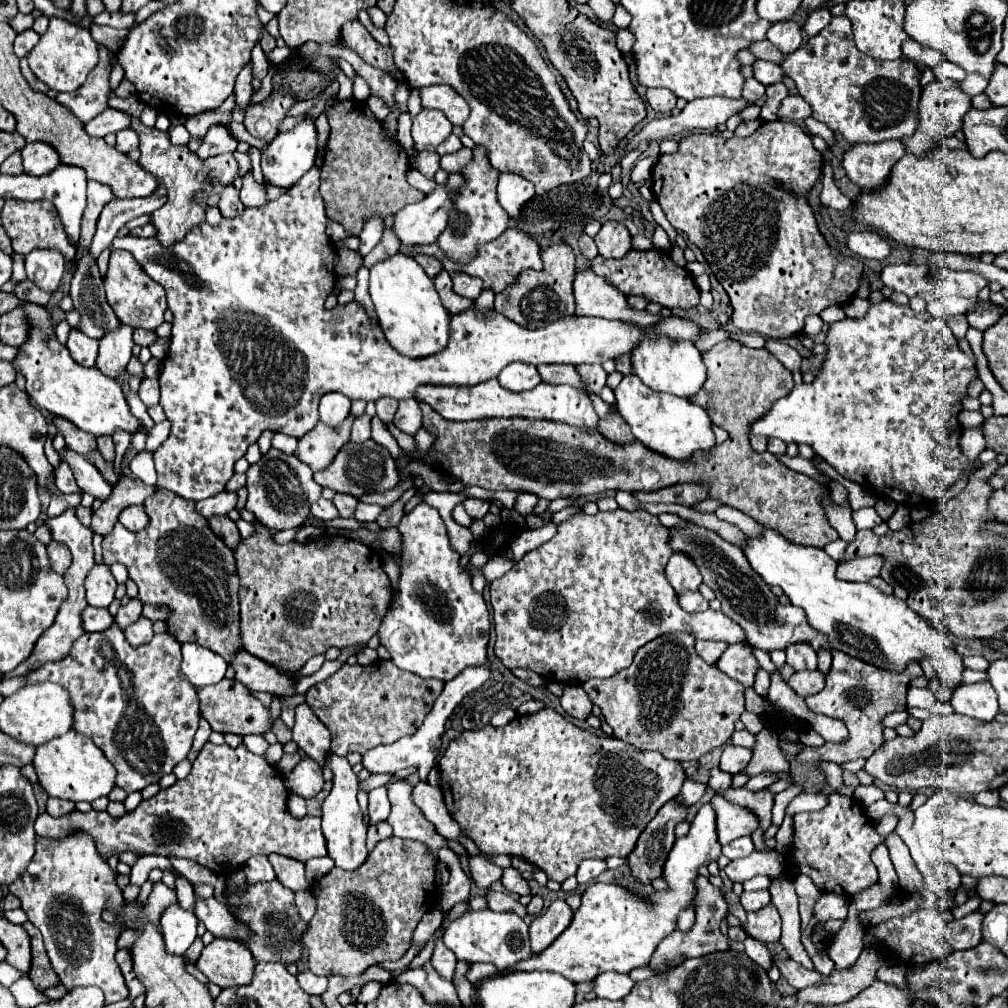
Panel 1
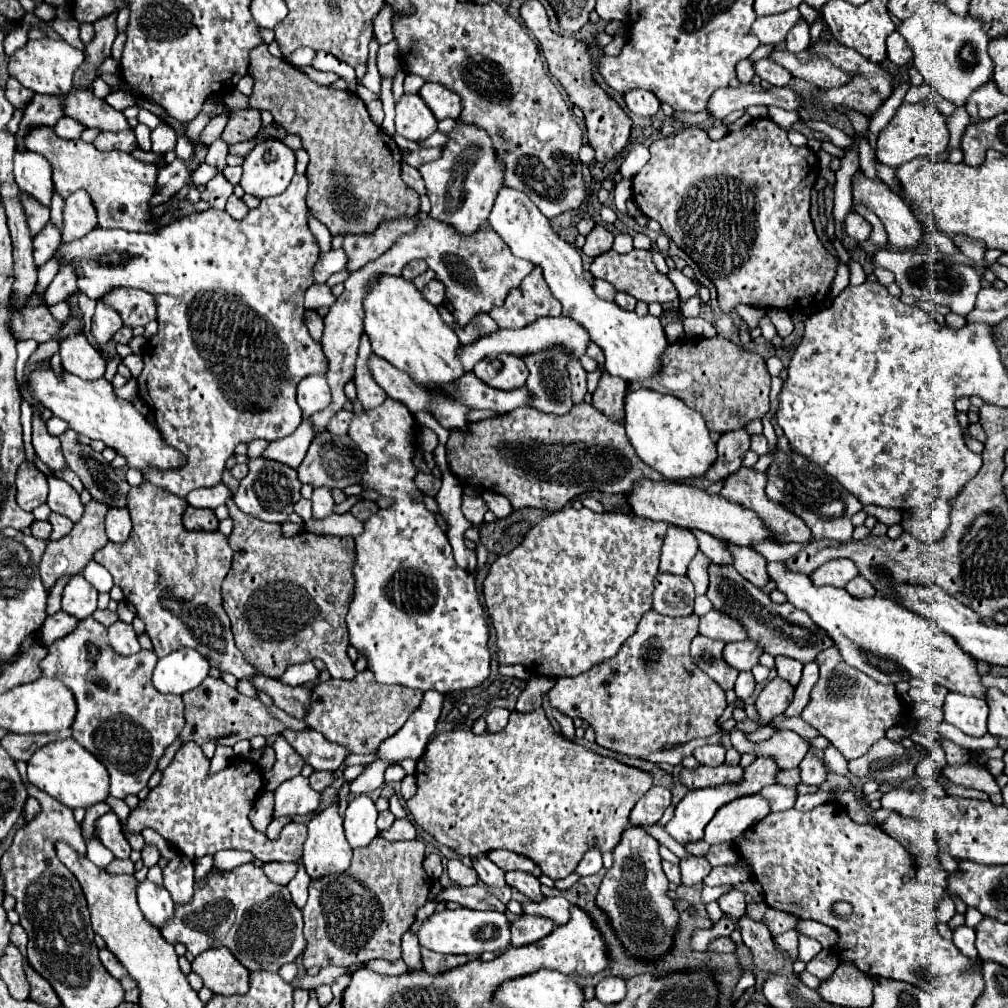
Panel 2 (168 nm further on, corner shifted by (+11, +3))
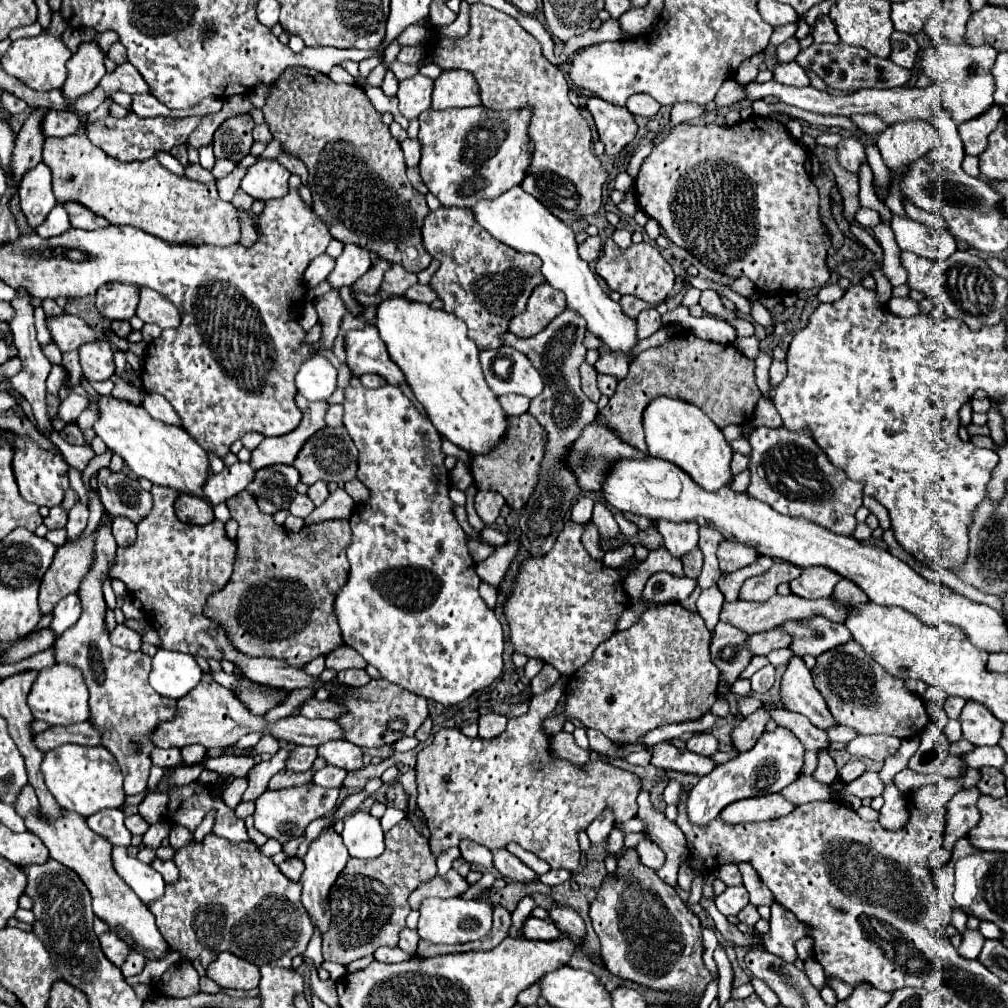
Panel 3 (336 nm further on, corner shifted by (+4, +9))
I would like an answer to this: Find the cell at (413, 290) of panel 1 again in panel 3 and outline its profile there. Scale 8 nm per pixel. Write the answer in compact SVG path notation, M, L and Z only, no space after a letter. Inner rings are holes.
M399 296L385 300L377 308L377 330L391 360L399 364L427 418L445 440L469 454L487 454L497 448L509 426L507 414L483 378L479 348L467 336L463 320Z

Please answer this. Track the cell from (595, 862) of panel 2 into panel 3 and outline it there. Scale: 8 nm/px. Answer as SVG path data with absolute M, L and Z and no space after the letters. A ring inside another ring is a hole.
M609 808L603 810L603 816L597 816L597 818L589 824L589 828L587 828L587 836L589 836L589 840L591 840L593 844L601 844L601 842L605 842L607 836L609 836L609 832L611 832L611 828L613 828L613 824L615 824L615 816L613 816L613 812L611 812Z

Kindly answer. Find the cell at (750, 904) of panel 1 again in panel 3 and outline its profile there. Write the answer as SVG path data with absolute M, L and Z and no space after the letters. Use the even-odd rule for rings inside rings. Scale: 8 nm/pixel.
M745 886L727 888L721 896L715 898L715 906L717 906L717 910L719 910L721 914L725 914L725 916L741 912L747 904L749 904L749 894L747 894Z

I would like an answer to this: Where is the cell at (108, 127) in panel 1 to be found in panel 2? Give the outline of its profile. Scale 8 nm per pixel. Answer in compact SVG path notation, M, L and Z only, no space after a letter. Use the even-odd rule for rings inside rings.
M64 116L64 118L60 118L60 120L58 120L58 124L54 126L54 130L56 130L56 134L58 134L60 138L78 140L78 138L80 138L80 134L82 134L86 128L84 128L84 124L82 124L82 122L76 122L74 118Z

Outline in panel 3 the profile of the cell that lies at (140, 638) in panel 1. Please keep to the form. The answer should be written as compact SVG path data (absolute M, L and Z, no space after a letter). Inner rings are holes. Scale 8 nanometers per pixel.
M117 624L117 628L111 632L109 640L111 640L113 646L119 646L119 648L125 648L125 650L131 650L131 652L141 648L141 636L135 630L131 630L123 624Z

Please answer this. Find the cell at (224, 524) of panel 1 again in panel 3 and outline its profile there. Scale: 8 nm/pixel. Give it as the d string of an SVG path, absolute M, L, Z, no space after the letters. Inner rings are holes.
M181 494L175 500L175 516L179 520L183 520L185 524L209 524L215 520L213 516L213 508L211 504L207 504L207 500L199 498L199 496L191 496L191 494Z

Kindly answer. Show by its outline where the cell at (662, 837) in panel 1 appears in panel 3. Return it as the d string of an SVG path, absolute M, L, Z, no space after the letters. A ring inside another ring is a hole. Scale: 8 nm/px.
M633 848L627 850L627 854L619 860L619 868L617 868L617 872L615 872L615 874L609 874L609 876L615 876L617 880L615 880L613 884L603 884L601 890L597 892L597 898L595 898L595 900L591 902L591 906L589 906L589 918L591 918L591 924L593 924L595 934L597 934L599 940L601 940L601 956L603 956L603 962L605 962L607 970L609 970L611 974L623 978L623 980L631 980L631 982L637 982L637 984L641 984L641 986L647 986L647 988L653 988L653 990L659 990L659 992L687 994L687 996L691 996L693 1006L697 1006L697 1004L701 1002L701 996L703 996L707 984L715 978L715 976L705 968L703 958L701 958L701 954L703 954L703 942L701 942L701 922L699 922L699 918L697 918L693 912L689 914L687 904L677 896L677 892L675 892L673 886L669 886L669 884L665 884L663 880L659 880L659 878L655 876L655 870L645 868L643 864L639 864L639 856L635 854Z

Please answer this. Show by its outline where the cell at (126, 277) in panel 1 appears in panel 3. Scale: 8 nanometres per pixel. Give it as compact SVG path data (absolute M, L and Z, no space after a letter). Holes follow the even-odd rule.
M143 288L141 300L137 306L137 316L143 322L157 324L159 328L177 328L181 324L181 312L157 290Z

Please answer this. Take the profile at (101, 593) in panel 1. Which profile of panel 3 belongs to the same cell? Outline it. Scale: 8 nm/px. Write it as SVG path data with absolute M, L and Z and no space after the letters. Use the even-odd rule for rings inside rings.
M77 594L65 596L53 610L53 620L49 624L49 630L59 638L67 628L71 628L81 616L81 600Z

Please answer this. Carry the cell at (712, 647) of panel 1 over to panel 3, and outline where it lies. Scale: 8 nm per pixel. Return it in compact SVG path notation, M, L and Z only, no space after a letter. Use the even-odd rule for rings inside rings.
M719 622L715 626L715 636L711 640L711 660L721 670L727 688L731 688L731 684L739 678L739 674L753 658L745 642L747 634L743 634L739 628L725 622Z

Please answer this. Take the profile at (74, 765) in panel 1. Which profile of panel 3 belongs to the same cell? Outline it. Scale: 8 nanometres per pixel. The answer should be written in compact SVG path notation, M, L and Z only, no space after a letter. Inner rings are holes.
M63 744L45 754L41 772L45 776L45 786L49 788L57 804L65 810L79 812L85 818L103 808L121 808L125 802L123 774L119 770L115 756L105 746L87 748L87 746Z

